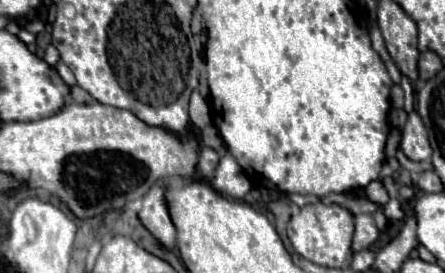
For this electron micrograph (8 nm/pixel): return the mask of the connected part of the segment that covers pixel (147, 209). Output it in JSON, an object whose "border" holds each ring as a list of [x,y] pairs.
{"border":[[[153,187],[143,197],[143,209],[139,211],[141,225],[169,251],[175,251],[175,225],[169,219],[167,203],[165,203],[165,189]]]}

